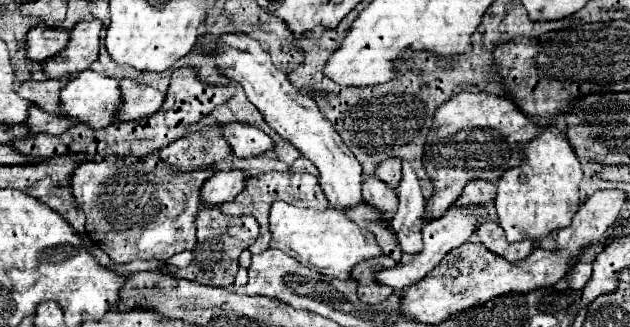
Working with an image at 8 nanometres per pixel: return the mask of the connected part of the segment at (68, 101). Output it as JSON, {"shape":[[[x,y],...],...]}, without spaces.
{"shape":[[[80,72],[76,74],[60,92],[60,104],[62,104],[62,116],[68,116],[76,122],[84,122],[90,128],[104,128],[114,120],[116,108],[122,104],[120,100],[120,82],[114,78],[104,78],[98,72]]]}

